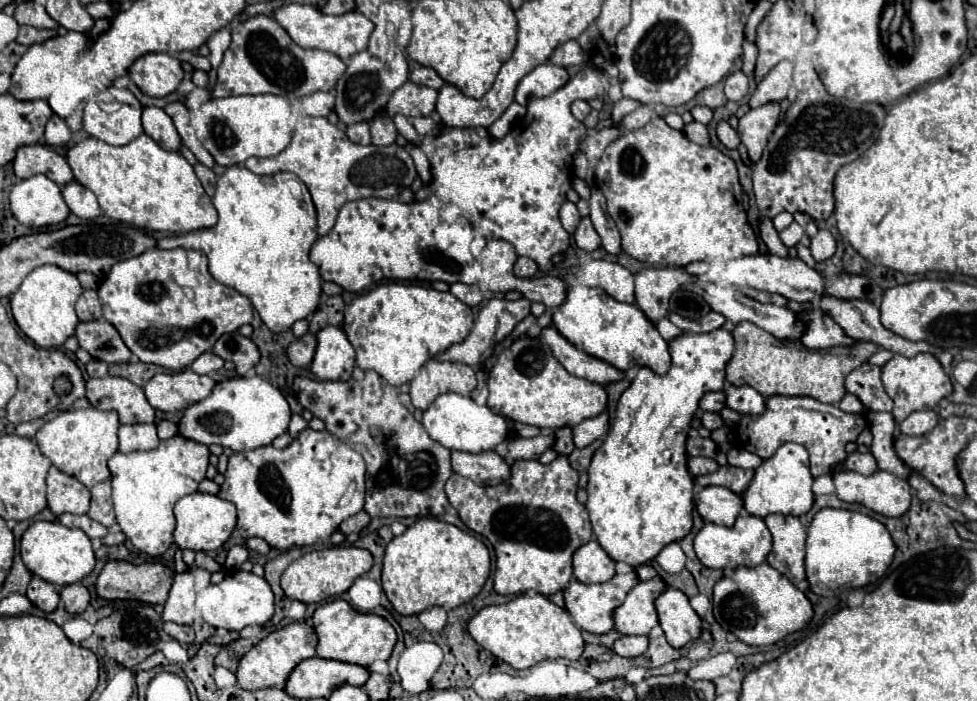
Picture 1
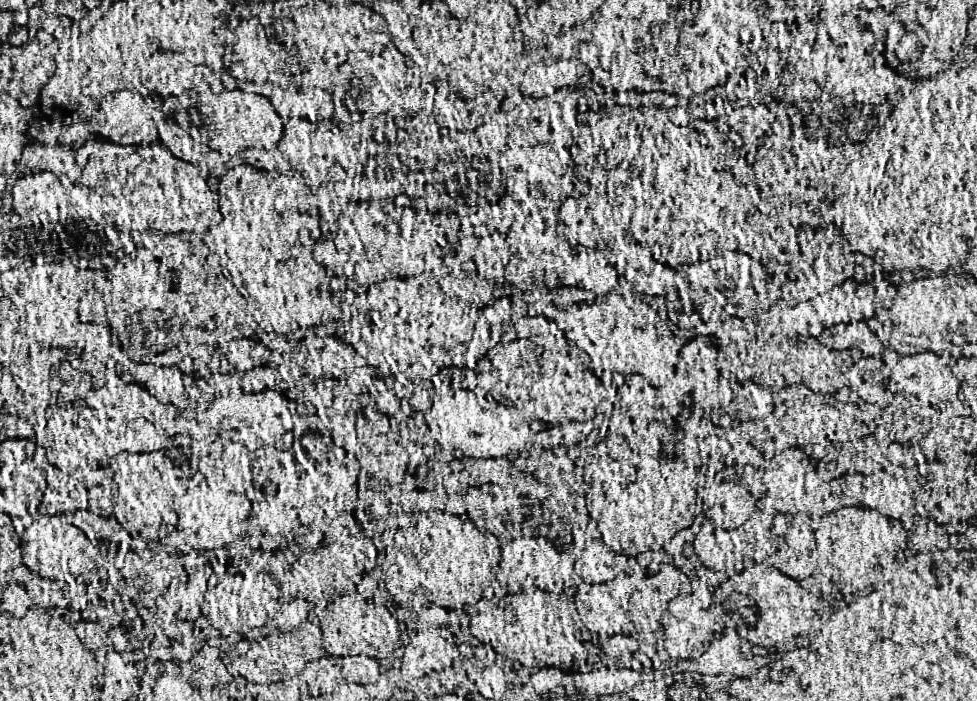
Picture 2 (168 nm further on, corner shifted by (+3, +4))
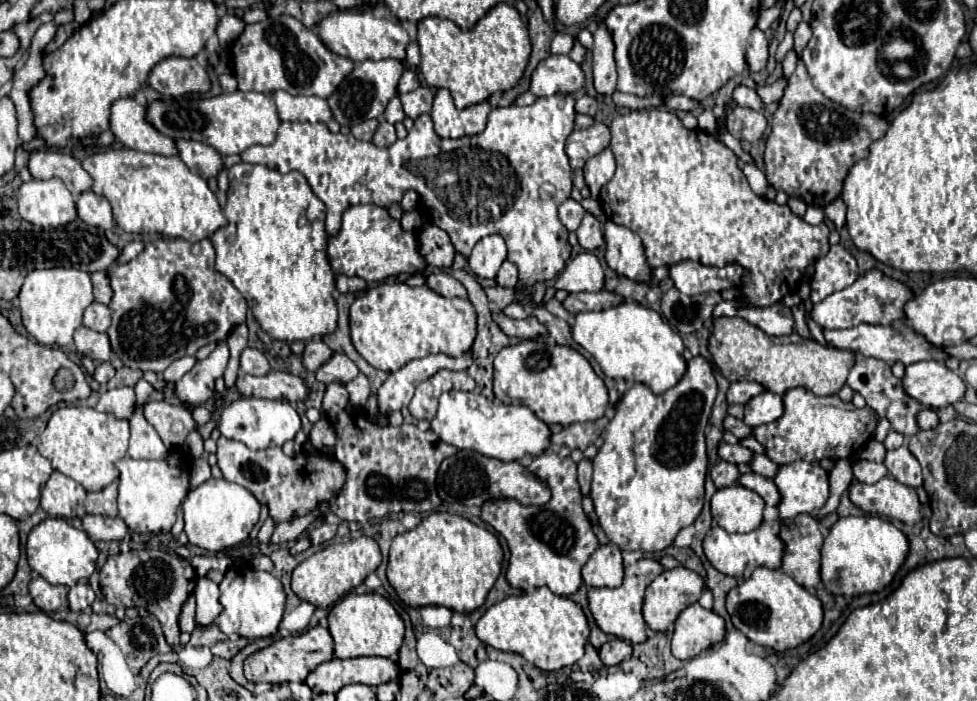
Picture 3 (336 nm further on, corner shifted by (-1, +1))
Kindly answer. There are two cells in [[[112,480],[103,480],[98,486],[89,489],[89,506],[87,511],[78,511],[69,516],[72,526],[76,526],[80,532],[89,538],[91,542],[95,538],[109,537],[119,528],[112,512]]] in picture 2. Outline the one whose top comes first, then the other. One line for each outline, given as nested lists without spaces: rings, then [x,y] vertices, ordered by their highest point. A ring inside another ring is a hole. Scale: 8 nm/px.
[[[103,480],[98,486],[89,489],[89,506],[87,511],[103,518],[103,520],[115,519],[112,512],[112,480]]]
[[[88,511],[74,512],[68,519],[70,524],[76,526],[91,542],[96,541],[95,538],[104,538],[104,541],[108,541],[119,528],[116,519],[103,520]]]

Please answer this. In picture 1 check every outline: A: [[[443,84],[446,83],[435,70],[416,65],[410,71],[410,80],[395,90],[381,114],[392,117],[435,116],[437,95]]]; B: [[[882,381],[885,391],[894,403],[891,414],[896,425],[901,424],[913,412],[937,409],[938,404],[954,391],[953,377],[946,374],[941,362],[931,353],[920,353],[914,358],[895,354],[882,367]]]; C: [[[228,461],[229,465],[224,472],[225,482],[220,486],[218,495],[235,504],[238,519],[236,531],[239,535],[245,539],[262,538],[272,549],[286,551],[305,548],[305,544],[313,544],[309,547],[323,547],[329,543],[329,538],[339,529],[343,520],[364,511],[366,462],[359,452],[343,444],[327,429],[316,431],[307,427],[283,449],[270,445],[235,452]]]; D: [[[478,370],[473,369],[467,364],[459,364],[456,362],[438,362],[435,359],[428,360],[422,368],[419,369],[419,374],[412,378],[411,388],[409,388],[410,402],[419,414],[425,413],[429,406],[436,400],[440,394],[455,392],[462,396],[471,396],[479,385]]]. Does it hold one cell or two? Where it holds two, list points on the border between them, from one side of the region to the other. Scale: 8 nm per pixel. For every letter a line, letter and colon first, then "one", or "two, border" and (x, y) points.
A: two, border (410, 78), (414, 83), (432, 87), (437, 91)
B: one
C: one
D: one

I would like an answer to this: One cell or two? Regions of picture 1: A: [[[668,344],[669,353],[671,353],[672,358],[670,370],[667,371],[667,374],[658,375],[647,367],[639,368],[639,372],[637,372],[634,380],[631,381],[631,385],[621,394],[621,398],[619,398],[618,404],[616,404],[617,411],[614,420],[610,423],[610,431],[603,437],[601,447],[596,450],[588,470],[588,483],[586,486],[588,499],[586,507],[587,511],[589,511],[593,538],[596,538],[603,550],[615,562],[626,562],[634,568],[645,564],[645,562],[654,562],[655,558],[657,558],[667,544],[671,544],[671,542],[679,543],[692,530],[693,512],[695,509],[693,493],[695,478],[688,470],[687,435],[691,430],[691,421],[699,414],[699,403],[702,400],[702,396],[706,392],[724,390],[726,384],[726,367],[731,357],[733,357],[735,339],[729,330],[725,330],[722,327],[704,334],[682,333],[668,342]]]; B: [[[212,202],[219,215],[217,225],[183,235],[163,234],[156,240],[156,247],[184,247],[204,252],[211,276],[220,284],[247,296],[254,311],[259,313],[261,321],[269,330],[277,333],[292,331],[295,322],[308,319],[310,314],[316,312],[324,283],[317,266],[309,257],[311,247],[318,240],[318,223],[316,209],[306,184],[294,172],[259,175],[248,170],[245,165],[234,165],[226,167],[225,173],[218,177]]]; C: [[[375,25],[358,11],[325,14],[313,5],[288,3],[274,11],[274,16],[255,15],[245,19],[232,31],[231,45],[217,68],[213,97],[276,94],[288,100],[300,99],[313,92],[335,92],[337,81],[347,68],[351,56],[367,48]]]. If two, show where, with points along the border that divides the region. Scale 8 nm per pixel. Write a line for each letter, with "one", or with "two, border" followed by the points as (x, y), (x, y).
A: one
B: one
C: two, border (274, 16), (274, 19), (286, 33), (302, 47), (330, 51), (346, 62)

